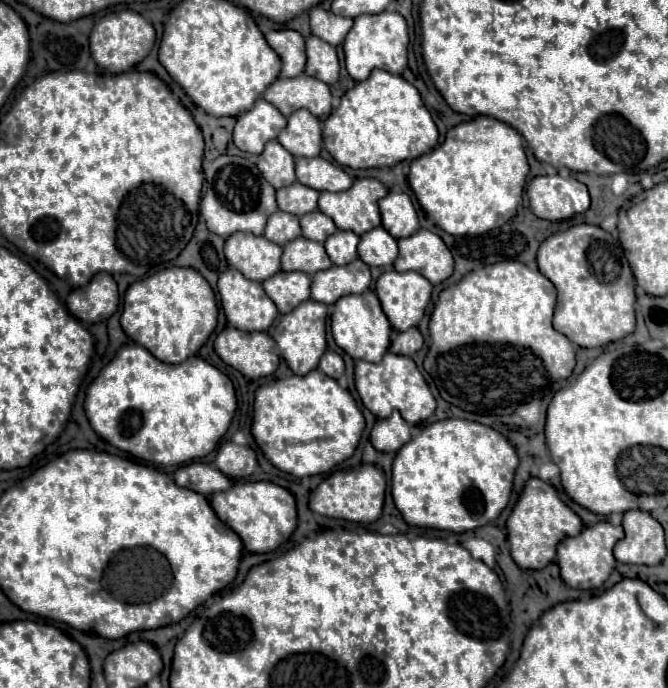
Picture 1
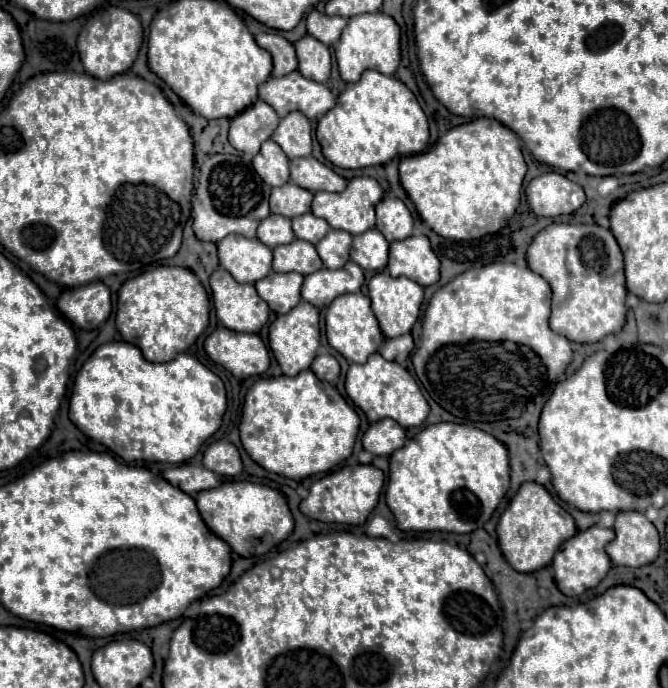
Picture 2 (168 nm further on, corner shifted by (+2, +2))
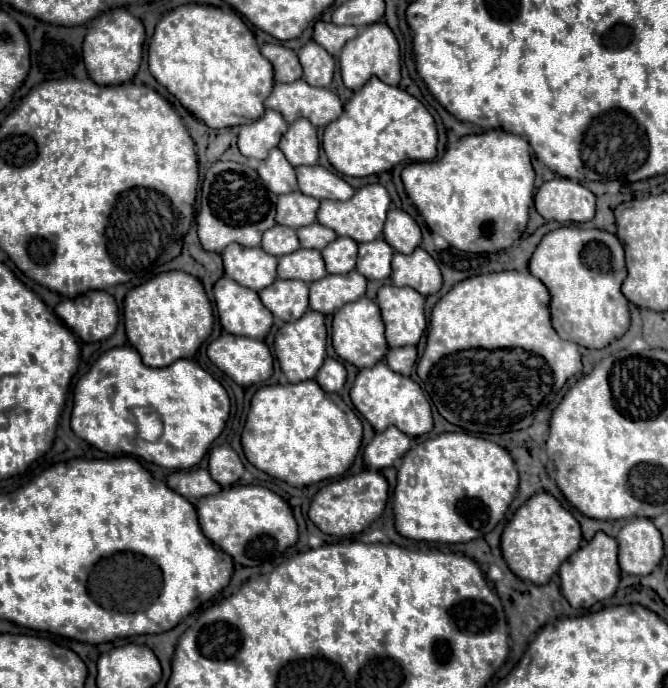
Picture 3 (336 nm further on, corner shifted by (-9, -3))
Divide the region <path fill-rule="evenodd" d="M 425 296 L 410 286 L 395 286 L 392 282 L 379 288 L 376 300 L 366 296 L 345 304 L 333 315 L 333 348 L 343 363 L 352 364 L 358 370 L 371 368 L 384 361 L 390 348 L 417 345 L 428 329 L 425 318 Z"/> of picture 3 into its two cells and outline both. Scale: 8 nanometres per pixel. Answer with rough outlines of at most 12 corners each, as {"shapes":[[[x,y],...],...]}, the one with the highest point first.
{"shapes":[[[379,288],[375,301],[390,348],[418,344],[428,329],[415,288]],[[366,296],[333,315],[333,348],[358,370],[390,346],[376,301]]]}

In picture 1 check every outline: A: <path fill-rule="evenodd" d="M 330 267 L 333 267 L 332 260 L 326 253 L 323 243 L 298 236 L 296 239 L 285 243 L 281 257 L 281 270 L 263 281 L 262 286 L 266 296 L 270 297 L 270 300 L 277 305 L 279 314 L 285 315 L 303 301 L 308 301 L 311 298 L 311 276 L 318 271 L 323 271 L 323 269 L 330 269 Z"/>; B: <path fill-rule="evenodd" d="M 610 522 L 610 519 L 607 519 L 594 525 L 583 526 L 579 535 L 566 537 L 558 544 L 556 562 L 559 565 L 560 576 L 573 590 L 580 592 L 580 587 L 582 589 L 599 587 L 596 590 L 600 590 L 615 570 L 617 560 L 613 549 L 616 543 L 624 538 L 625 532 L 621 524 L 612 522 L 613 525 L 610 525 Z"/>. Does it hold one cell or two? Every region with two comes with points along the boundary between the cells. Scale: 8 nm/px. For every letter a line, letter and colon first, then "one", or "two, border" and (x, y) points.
A: two, border (281, 270), (301, 270), (310, 276)
B: one

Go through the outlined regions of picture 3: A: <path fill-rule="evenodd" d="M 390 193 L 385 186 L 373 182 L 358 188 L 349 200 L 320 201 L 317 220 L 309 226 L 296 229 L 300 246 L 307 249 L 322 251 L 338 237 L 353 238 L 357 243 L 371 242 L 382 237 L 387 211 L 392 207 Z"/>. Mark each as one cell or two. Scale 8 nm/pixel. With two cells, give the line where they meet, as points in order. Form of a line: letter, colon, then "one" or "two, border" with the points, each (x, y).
A: two, border (315, 221), (327, 225), (338, 236)

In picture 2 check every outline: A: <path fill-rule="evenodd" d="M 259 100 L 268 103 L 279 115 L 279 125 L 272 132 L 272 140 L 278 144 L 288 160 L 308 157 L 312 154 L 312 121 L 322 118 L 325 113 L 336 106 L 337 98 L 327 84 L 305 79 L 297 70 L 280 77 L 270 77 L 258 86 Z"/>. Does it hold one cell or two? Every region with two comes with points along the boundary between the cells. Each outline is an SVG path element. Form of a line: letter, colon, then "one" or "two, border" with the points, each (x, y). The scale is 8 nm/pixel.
A: two, border (280, 118), (291, 110), (299, 110), (311, 121)

